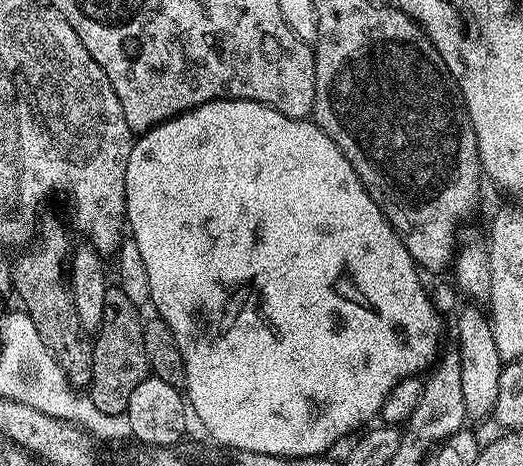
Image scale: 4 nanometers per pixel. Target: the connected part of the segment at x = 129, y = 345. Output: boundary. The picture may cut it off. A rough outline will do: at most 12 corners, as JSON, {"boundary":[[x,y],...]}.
{"boundary":[[108,288],[93,407],[122,418],[151,373],[140,306]]}

